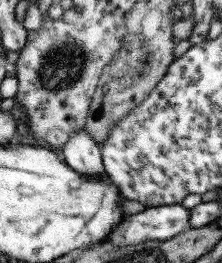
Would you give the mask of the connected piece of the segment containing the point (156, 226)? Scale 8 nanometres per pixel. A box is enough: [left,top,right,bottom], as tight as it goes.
[103,204,191,247]

